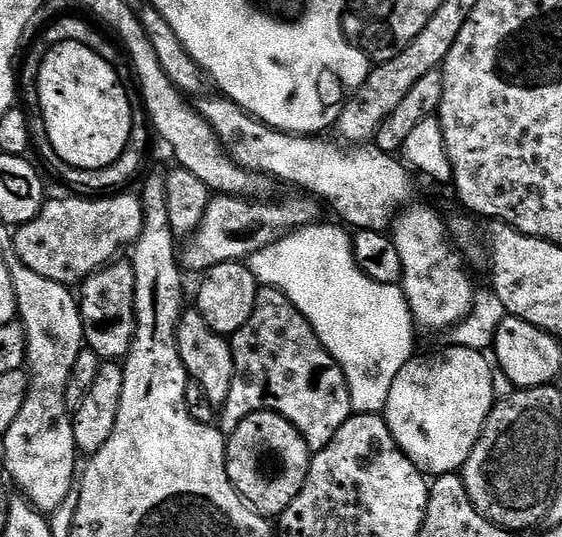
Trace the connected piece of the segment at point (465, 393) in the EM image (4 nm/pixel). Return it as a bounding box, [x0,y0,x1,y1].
[383,346,495,478]

